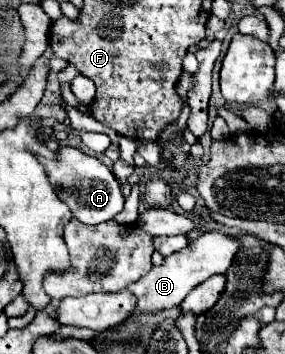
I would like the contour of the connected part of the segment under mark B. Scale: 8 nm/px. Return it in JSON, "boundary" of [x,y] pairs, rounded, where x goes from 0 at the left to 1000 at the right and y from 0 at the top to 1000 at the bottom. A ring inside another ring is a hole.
{"boundary":[[[737,653],[737,658],[716,658],[709,669],[667,681],[653,703],[604,715],[589,732],[575,732],[568,749],[540,749],[505,782],[491,782],[484,794],[470,794],[442,811],[477,839],[470,890],[512,884],[512,879],[568,879],[568,873],[625,867],[688,805],[702,805],[709,794],[723,794],[730,782],[744,782],[758,771],[786,771],[800,760],[800,749],[814,743],[814,726],[828,720],[835,698],[842,698],[835,681],[821,681],[807,664],[772,658],[772,653]]]}

